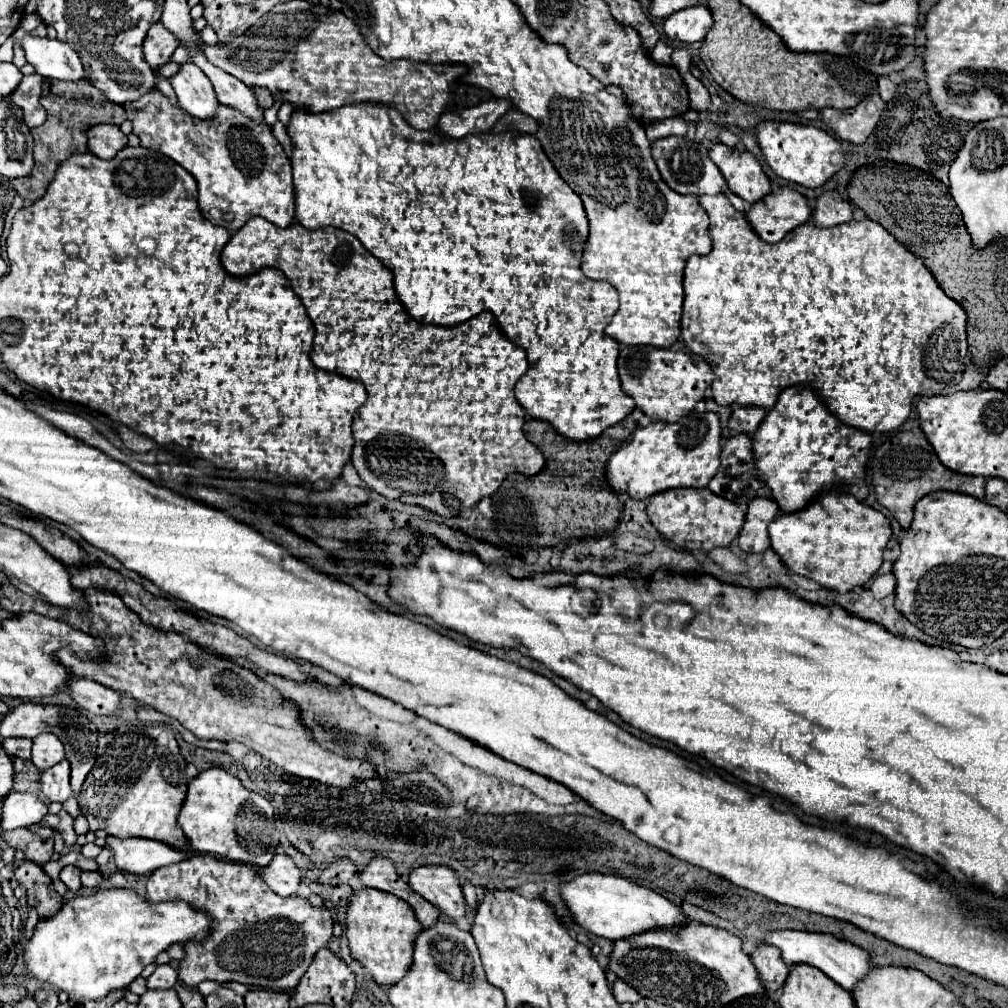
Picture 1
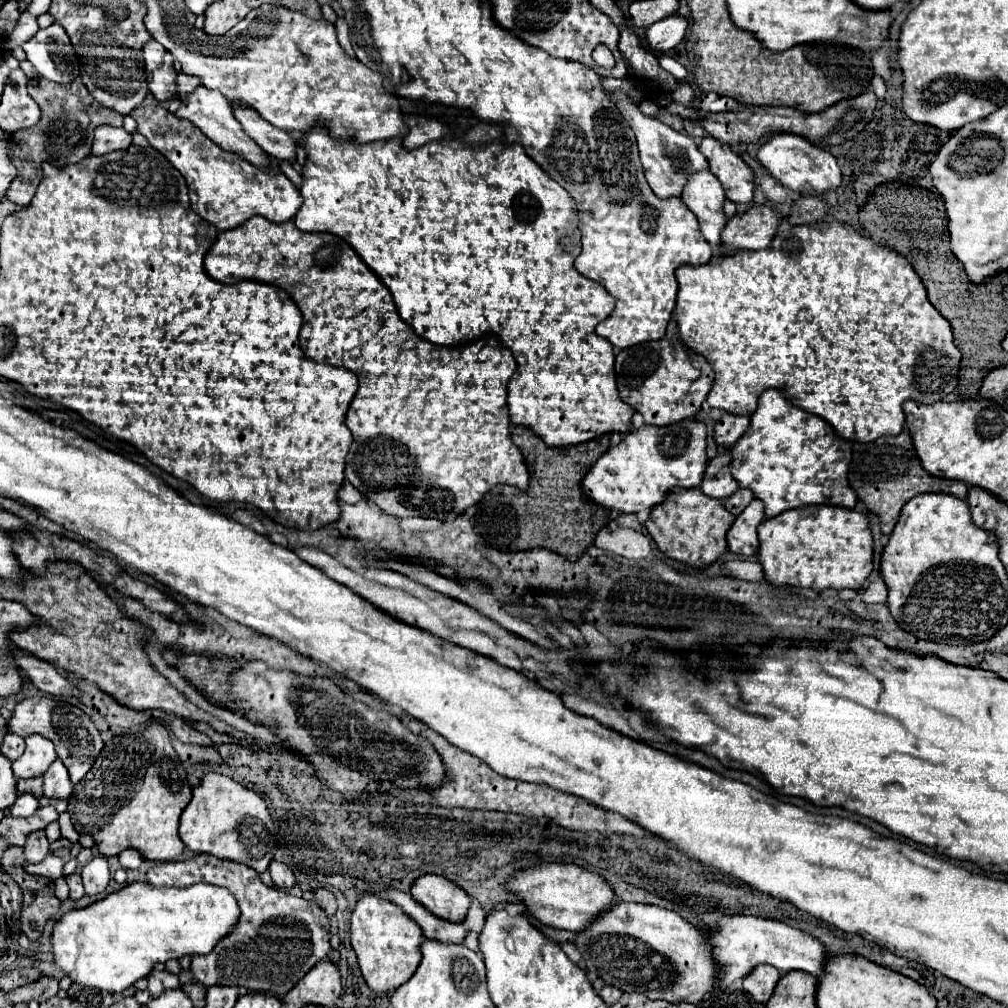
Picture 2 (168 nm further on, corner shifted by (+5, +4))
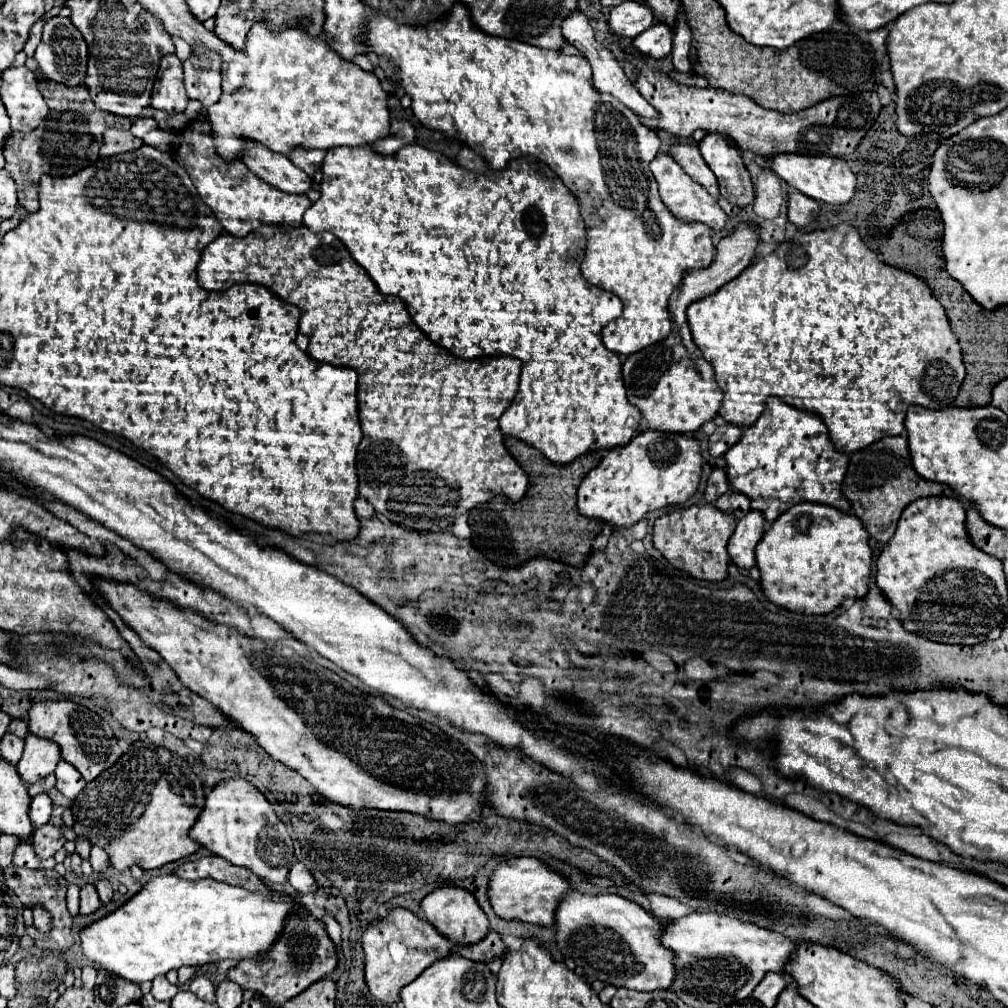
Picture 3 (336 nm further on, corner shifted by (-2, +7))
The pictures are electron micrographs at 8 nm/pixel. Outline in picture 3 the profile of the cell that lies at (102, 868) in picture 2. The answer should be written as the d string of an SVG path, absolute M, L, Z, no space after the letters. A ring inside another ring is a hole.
M98 880L94 886L96 886L98 894L100 894L100 900L102 900L104 904L110 904L110 902L112 902L112 894L114 894L110 882L108 882L108 880Z

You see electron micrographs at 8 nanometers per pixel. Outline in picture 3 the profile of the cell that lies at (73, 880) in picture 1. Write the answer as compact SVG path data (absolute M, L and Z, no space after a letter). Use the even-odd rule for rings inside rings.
M86 884L82 886L80 890L80 914L92 914L96 912L98 908L102 906L100 898L98 898L98 892L92 884Z

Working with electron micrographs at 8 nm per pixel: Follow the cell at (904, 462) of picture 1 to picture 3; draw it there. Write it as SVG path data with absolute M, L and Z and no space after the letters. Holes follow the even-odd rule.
M886 436L864 450L852 452L848 460L842 494L848 498L854 514L862 520L864 528L878 544L886 544L894 536L900 514L910 502L926 496L954 496L952 488L928 482L914 472L906 436Z

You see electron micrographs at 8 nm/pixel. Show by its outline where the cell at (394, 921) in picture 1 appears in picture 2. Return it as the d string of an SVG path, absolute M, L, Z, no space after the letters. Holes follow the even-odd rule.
M363 895L351 915L351 947L357 953L359 969L367 985L375 993L391 993L399 985L411 979L421 961L421 927L403 913L397 905L379 895Z

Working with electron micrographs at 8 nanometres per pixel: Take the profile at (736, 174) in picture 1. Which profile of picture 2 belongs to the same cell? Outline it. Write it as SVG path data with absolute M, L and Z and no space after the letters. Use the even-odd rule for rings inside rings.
M703 137L699 151L707 157L709 171L721 181L727 199L733 203L751 203L755 177L741 155L737 155L731 145L713 137Z

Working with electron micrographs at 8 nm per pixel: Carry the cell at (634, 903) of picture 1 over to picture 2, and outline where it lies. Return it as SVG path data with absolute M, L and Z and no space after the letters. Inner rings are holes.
M573 863L569 865L539 865L521 873L515 873L513 879L509 881L509 889L515 891L527 905L529 913L537 917L541 923L557 927L557 929L567 929L567 931L583 931L593 921L609 911L613 905L619 903L617 893L613 887L597 873L587 871L583 867L577 867Z

